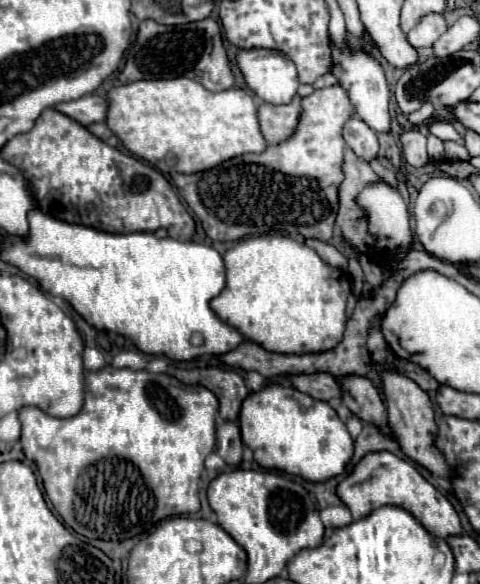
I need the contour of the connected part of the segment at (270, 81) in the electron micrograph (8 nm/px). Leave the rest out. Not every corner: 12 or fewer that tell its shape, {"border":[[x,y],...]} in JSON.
{"border":[[239,50],[247,88],[263,102],[287,104],[297,70],[277,50]]}

